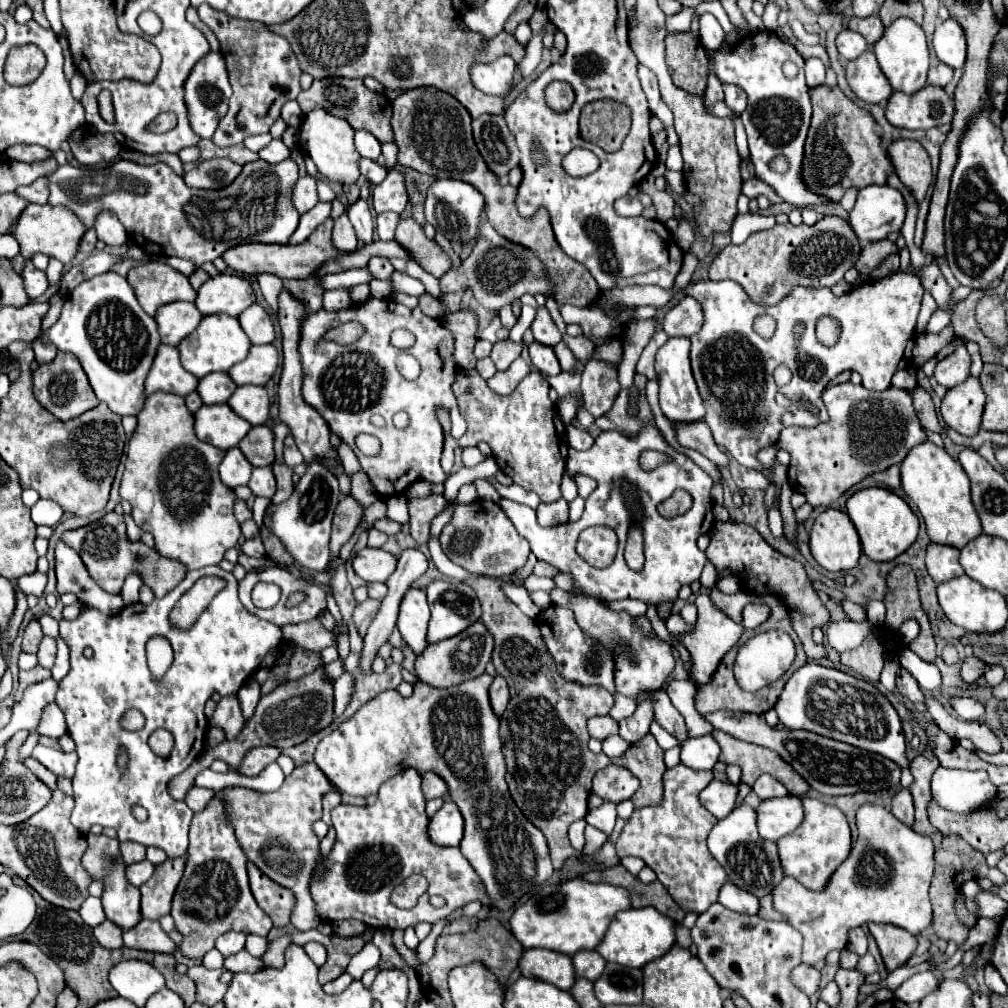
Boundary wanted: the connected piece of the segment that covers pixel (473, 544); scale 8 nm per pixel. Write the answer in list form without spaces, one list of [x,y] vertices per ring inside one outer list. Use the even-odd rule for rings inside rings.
[[[474,500],[470,504],[458,504],[452,520],[444,526],[439,536],[444,554],[464,570],[482,576],[506,576],[522,568],[528,560],[530,546],[520,538],[514,524],[506,518],[504,510],[492,500]]]

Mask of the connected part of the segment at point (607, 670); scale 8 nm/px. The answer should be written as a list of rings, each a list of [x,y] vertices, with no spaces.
[[[550,606],[548,610],[540,612],[540,616],[536,618],[536,624],[540,626],[542,636],[544,636],[544,640],[546,640],[546,646],[548,646],[548,652],[554,656],[556,666],[558,666],[558,670],[560,670],[560,674],[562,674],[564,678],[576,680],[576,682],[580,682],[580,684],[598,684],[598,686],[606,688],[610,694],[615,696],[615,703],[609,715],[617,722],[632,716],[637,705],[634,700],[620,695],[616,691],[614,678],[612,678],[614,662],[612,662],[610,654],[608,654],[606,650],[602,650],[602,646],[600,646],[598,642],[592,642],[592,638],[588,638],[588,636],[576,626],[574,614],[572,614],[568,608]]]

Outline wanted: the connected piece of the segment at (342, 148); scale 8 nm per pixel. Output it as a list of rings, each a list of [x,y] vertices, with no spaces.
[[[312,110],[304,116],[299,132],[299,145],[302,150],[314,160],[320,174],[326,176],[330,182],[340,184],[354,184],[360,178],[360,154],[354,146],[354,130],[342,118],[328,114],[326,110]]]

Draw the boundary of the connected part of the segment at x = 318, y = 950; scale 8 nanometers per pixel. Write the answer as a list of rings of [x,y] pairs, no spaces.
[[[308,942],[308,944],[304,946],[304,950],[306,950],[306,954],[314,960],[316,966],[322,966],[322,962],[326,960],[326,948],[324,948],[322,944],[318,944],[318,942]]]

